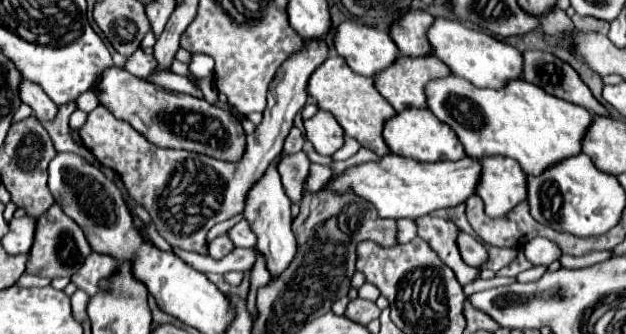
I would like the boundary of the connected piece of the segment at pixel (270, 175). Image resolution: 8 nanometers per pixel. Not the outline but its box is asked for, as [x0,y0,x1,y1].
[243,157,297,275]

